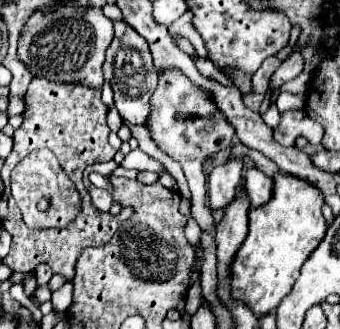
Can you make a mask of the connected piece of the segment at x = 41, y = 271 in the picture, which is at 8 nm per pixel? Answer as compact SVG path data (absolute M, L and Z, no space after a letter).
M40 264L35 270L35 277L38 286L47 285L51 277L54 275L53 271L47 264Z

